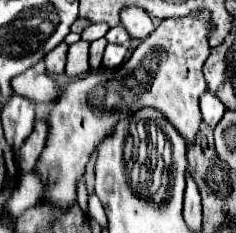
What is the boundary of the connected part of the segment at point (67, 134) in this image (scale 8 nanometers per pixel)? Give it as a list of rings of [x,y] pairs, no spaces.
[[[183,16],[183,18],[167,18],[163,20],[155,32],[151,32],[131,54],[131,58],[119,66],[117,70],[103,70],[103,72],[91,72],[85,78],[73,80],[65,86],[65,90],[57,96],[57,100],[51,104],[51,112],[47,116],[49,124],[49,136],[47,144],[37,160],[37,174],[43,184],[43,198],[39,198],[37,204],[49,202],[55,210],[71,208],[77,202],[77,182],[85,172],[85,166],[89,162],[91,152],[97,148],[97,144],[111,134],[115,122],[125,116],[127,112],[135,112],[139,108],[151,106],[159,112],[167,114],[167,120],[177,126],[179,134],[191,144],[195,140],[195,134],[201,126],[201,112],[199,112],[199,96],[207,90],[205,78],[203,78],[203,64],[211,52],[209,46],[209,24],[201,16]]]

